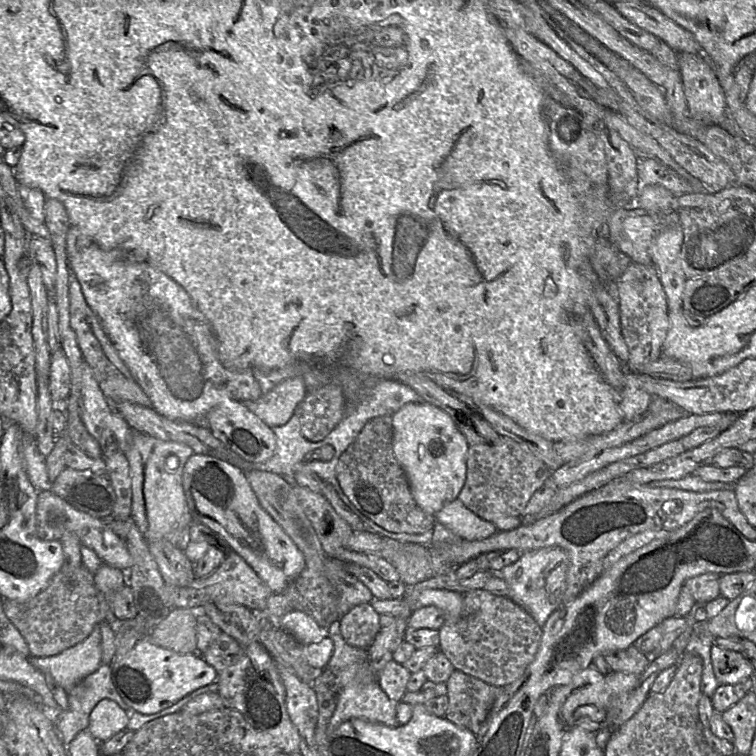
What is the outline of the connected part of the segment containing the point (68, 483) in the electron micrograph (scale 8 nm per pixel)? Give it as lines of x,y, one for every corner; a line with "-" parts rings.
65,467
51,485
51,491
76,509
96,518
112,515
116,495
107,474

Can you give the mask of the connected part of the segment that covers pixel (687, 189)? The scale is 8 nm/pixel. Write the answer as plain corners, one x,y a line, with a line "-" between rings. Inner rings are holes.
637,159
638,177
642,187
658,184
671,191
677,199
693,192
690,183
659,161

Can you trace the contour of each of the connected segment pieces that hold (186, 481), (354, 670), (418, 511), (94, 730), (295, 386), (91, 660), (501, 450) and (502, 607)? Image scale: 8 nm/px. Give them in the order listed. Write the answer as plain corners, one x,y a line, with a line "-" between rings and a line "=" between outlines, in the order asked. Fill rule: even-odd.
193,453
185,463
182,485
190,521
201,523
221,535
273,594
281,594
305,568
302,552
283,528
262,508
245,473
229,462
=
333,622
326,631
327,637
333,641
333,653
326,666
338,678
339,693
335,710
329,719
327,728
333,728
342,722
359,718
370,722
381,723
389,727
398,725
396,706
399,702
392,700
382,690
378,679
368,669
360,670
360,665
366,659
367,649
360,649
345,642
341,634
340,622
=
393,415
392,416
380,416
375,417
371,420
369,420
361,432
358,434
357,438
354,440
354,442
348,447
347,450
345,450
341,456
339,457
338,463
335,467
335,480
337,482
337,491
340,494
340,496
346,501
348,506
352,504
354,508
361,513
362,515
366,516
373,522
375,522
380,527
384,528
385,530
389,532
395,532
395,533
409,533
409,534
422,534
429,530
432,530
435,525
435,516
428,514
424,512
416,503
411,490
409,486
408,479
406,477
406,474
404,470
399,465
393,451
=
101,700
90,714
87,730
100,743
127,727
129,715
115,701
=
295,376
281,381
257,400
242,403
272,428
289,421
305,394
304,378
=
101,624
81,643
48,657
29,658
43,673
49,673
65,690
82,682
102,664
=
508,437
494,444
470,445
466,481
458,498
476,515
493,524
509,516
521,517
530,498
548,483
552,472
532,451
=
478,589
462,593
464,615
440,629
439,649
453,666
491,685
504,687
516,681
534,660
540,647
542,627
508,596

